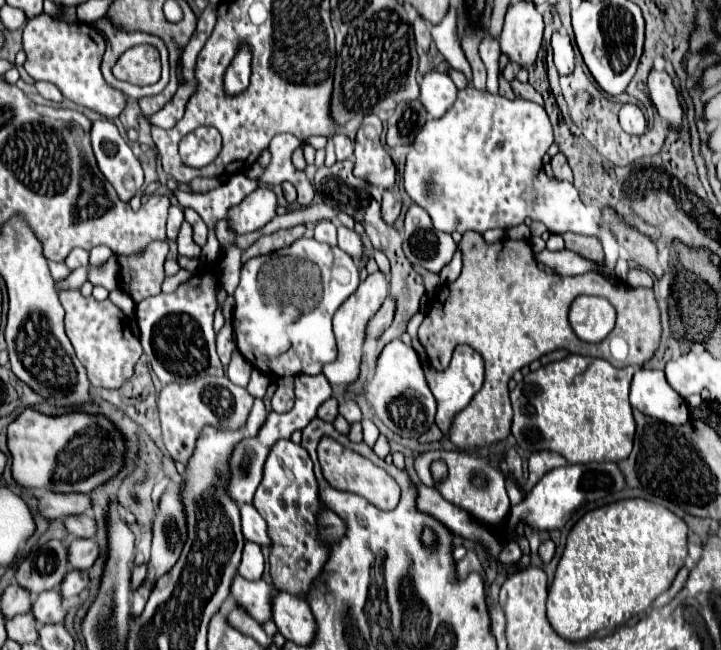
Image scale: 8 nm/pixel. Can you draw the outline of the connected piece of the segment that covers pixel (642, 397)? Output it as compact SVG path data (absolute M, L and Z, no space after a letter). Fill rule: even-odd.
M636 370L630 388L630 404L644 416L658 418L666 424L686 424L690 420L686 400L668 386L662 370Z

